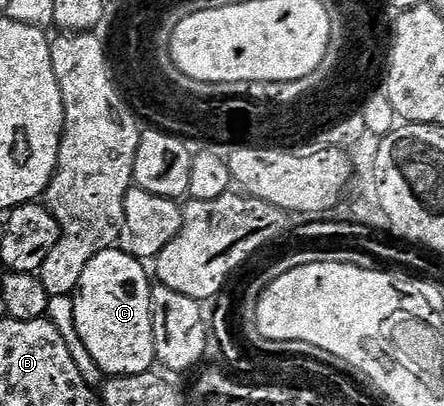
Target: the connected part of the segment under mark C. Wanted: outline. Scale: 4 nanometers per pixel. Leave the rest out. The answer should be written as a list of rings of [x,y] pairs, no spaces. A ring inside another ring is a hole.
[[[108,248],[93,256],[79,276],[73,291],[75,303],[71,306],[71,318],[75,321],[75,334],[83,350],[104,370],[104,375],[145,374],[155,362],[155,337],[151,334],[151,300],[144,263],[121,248]]]

